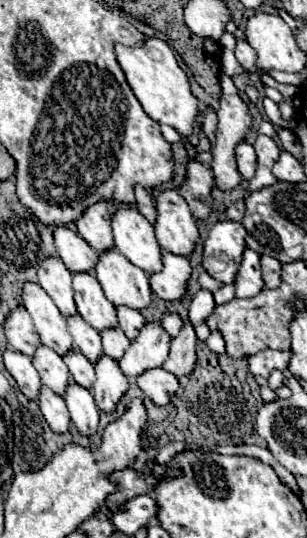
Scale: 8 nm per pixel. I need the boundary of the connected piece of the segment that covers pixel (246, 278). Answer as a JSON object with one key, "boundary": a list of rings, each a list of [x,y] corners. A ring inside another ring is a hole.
{"boundary":[[[252,249],[244,251],[244,261],[240,265],[240,273],[236,279],[236,297],[254,297],[264,289],[262,273],[260,273],[260,255]]]}

